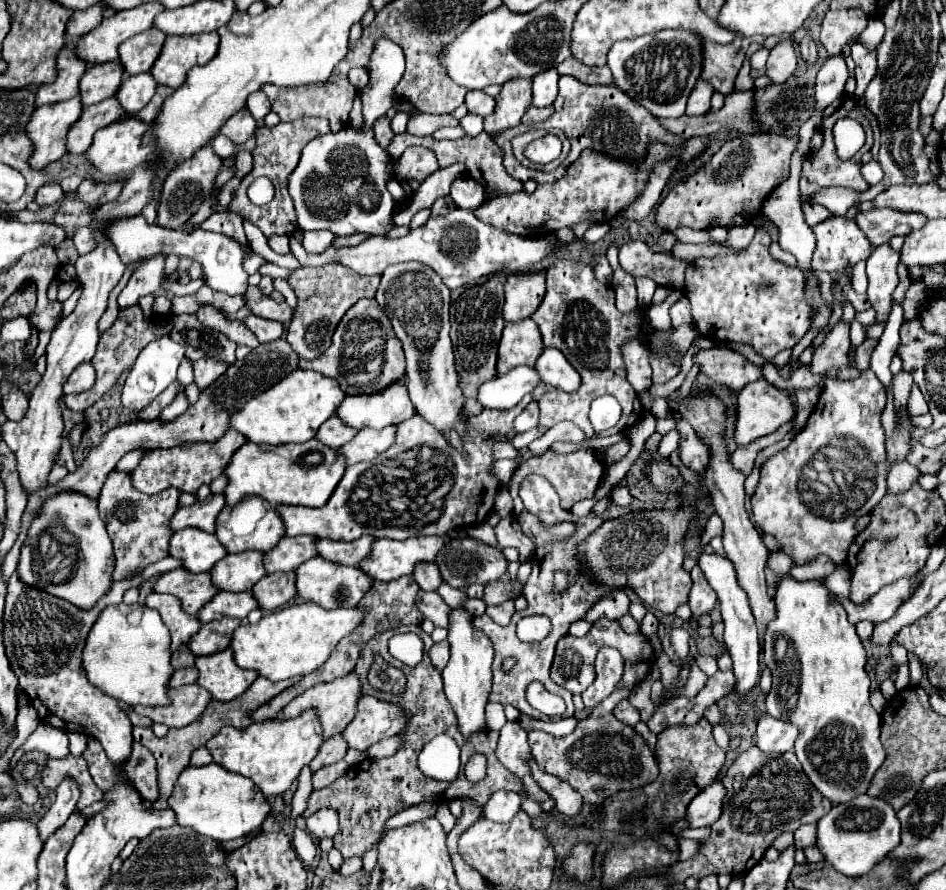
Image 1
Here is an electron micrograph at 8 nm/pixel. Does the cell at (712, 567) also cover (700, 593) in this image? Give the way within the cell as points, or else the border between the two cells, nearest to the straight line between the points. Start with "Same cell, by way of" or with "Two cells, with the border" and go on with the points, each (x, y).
Two cells, with the border (698, 565), (702, 569), (706, 580), (708, 580), (708, 584), (718, 595), (718, 604)

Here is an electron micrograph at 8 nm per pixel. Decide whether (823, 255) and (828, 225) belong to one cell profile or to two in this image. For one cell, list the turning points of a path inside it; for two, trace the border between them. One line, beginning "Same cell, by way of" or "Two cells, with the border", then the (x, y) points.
Same cell, by way of (822, 236)

